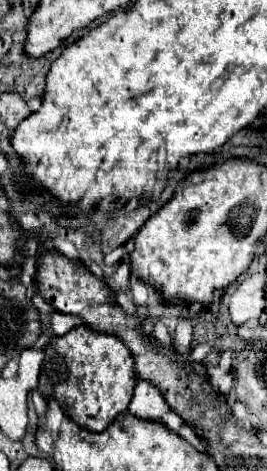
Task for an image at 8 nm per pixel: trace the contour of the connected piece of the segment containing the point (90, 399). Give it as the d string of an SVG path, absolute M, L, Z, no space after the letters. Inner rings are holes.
M77 326L67 334L53 338L45 348L39 392L43 398L59 400L63 410L69 412L81 428L101 432L117 414L127 410L135 382L135 360L121 338L87 330L87 326Z

